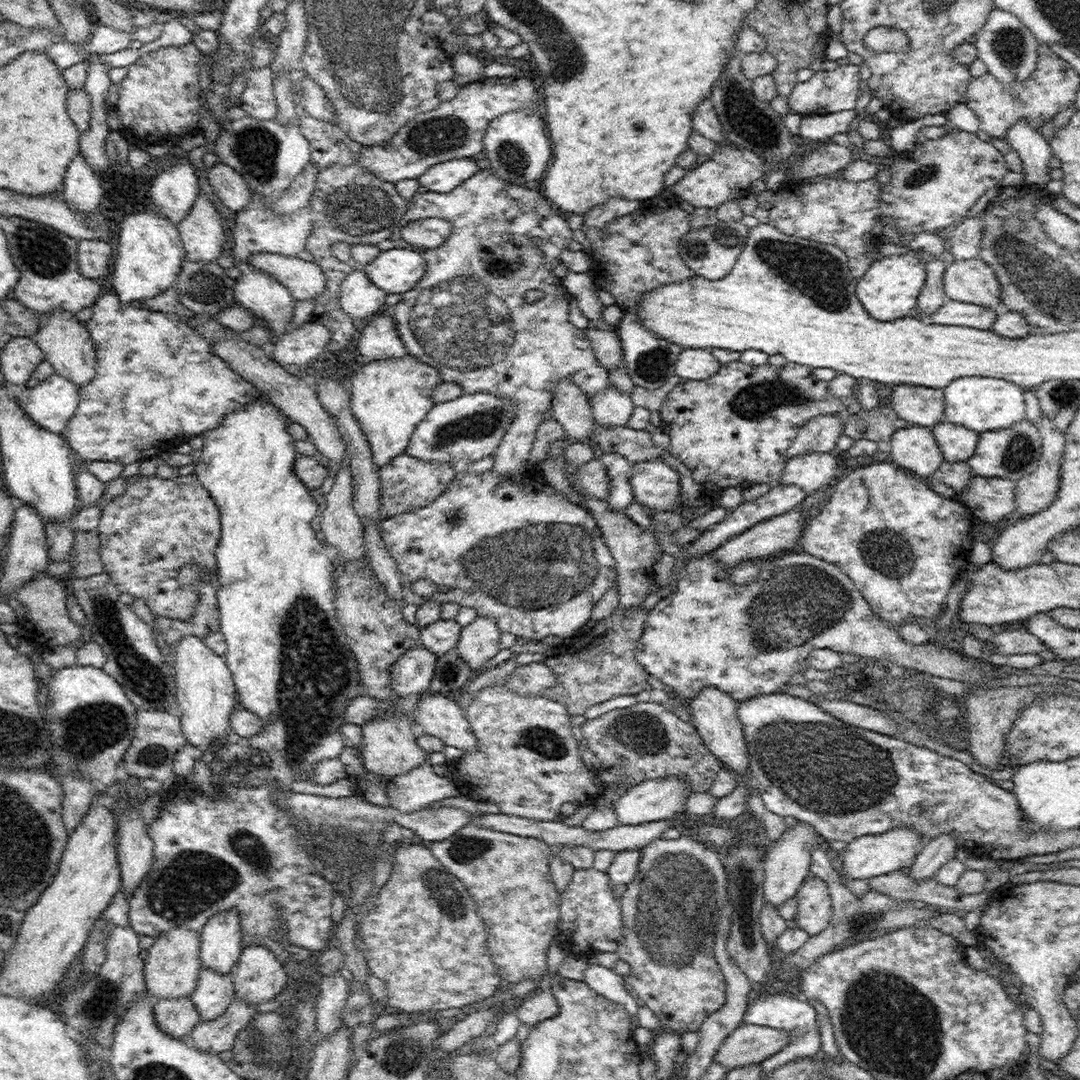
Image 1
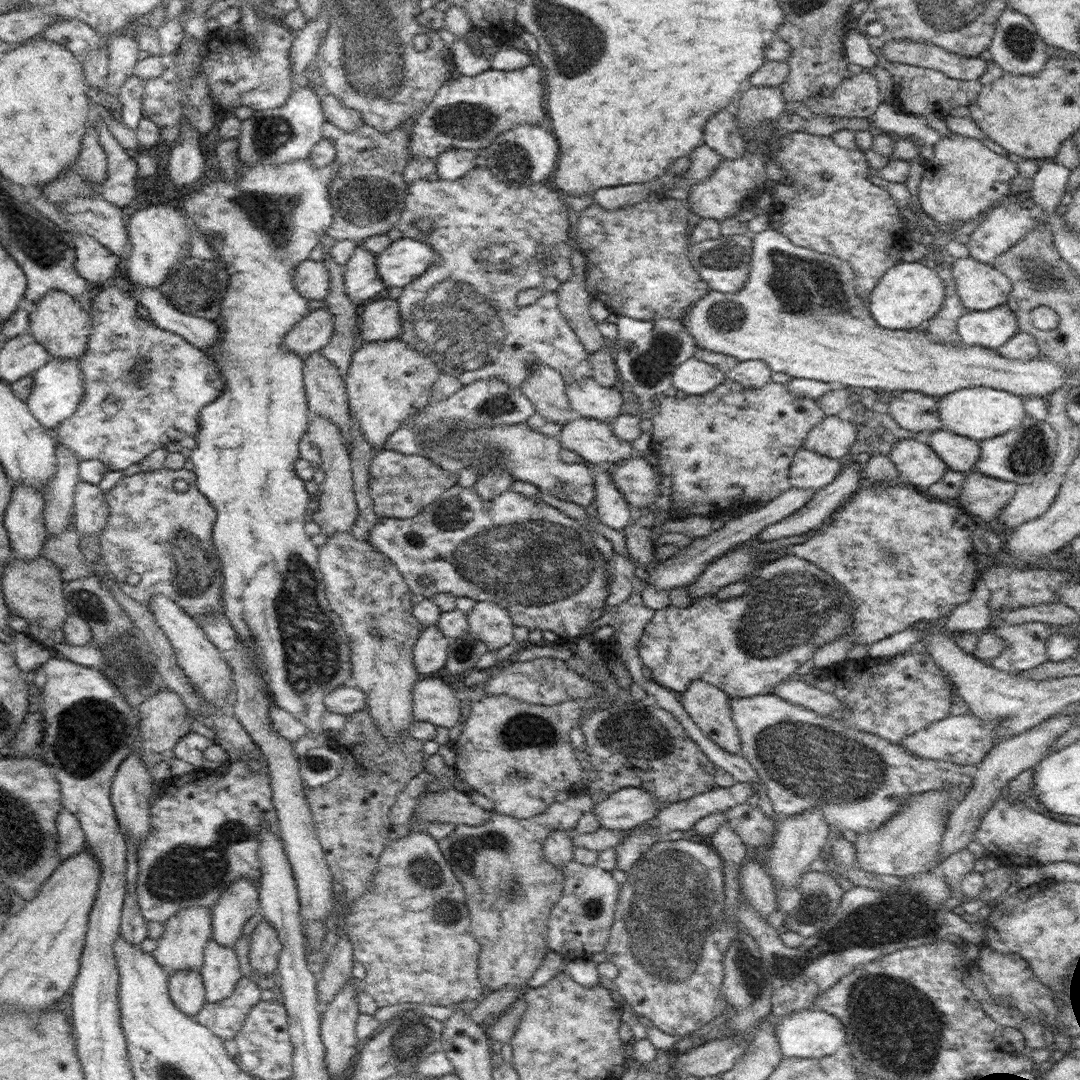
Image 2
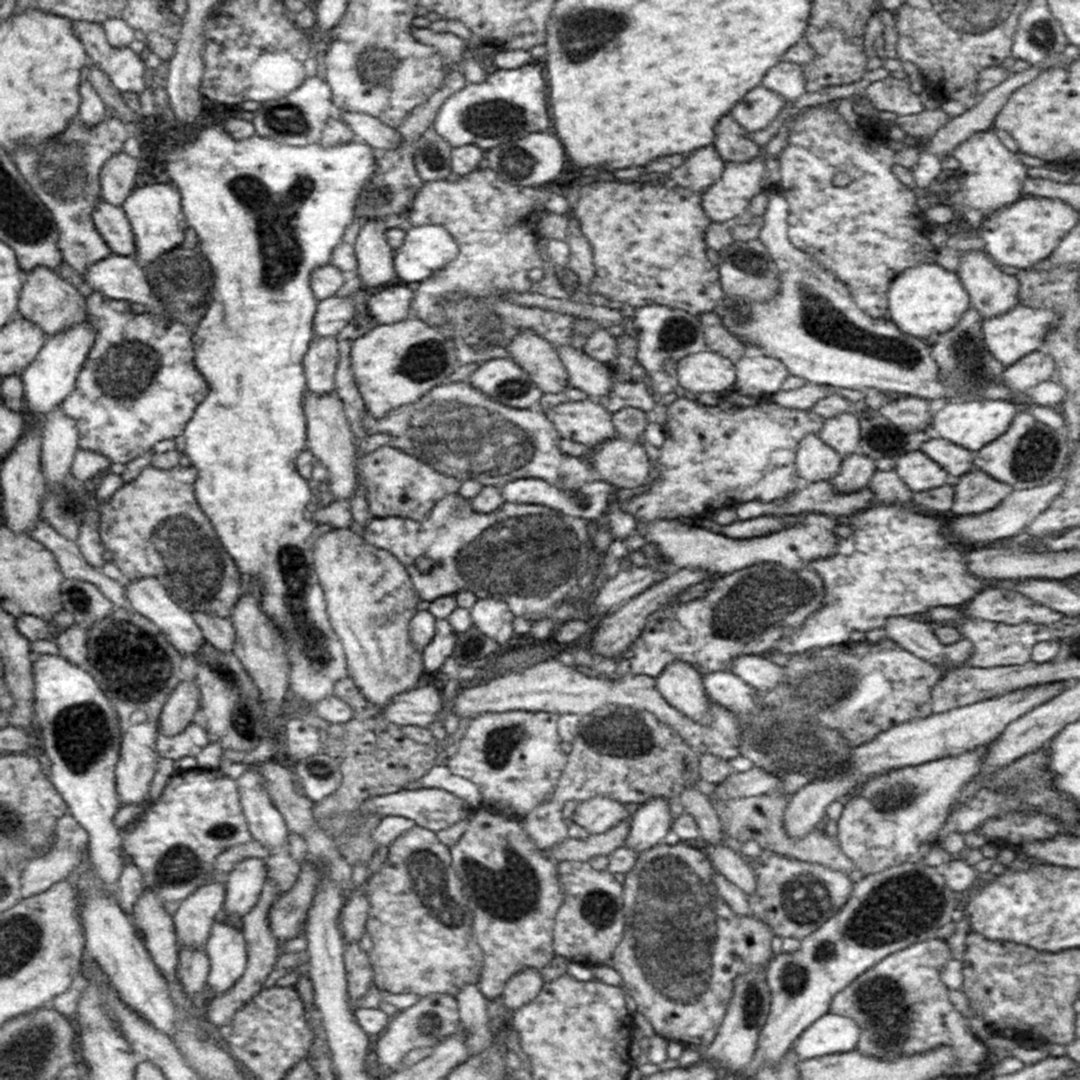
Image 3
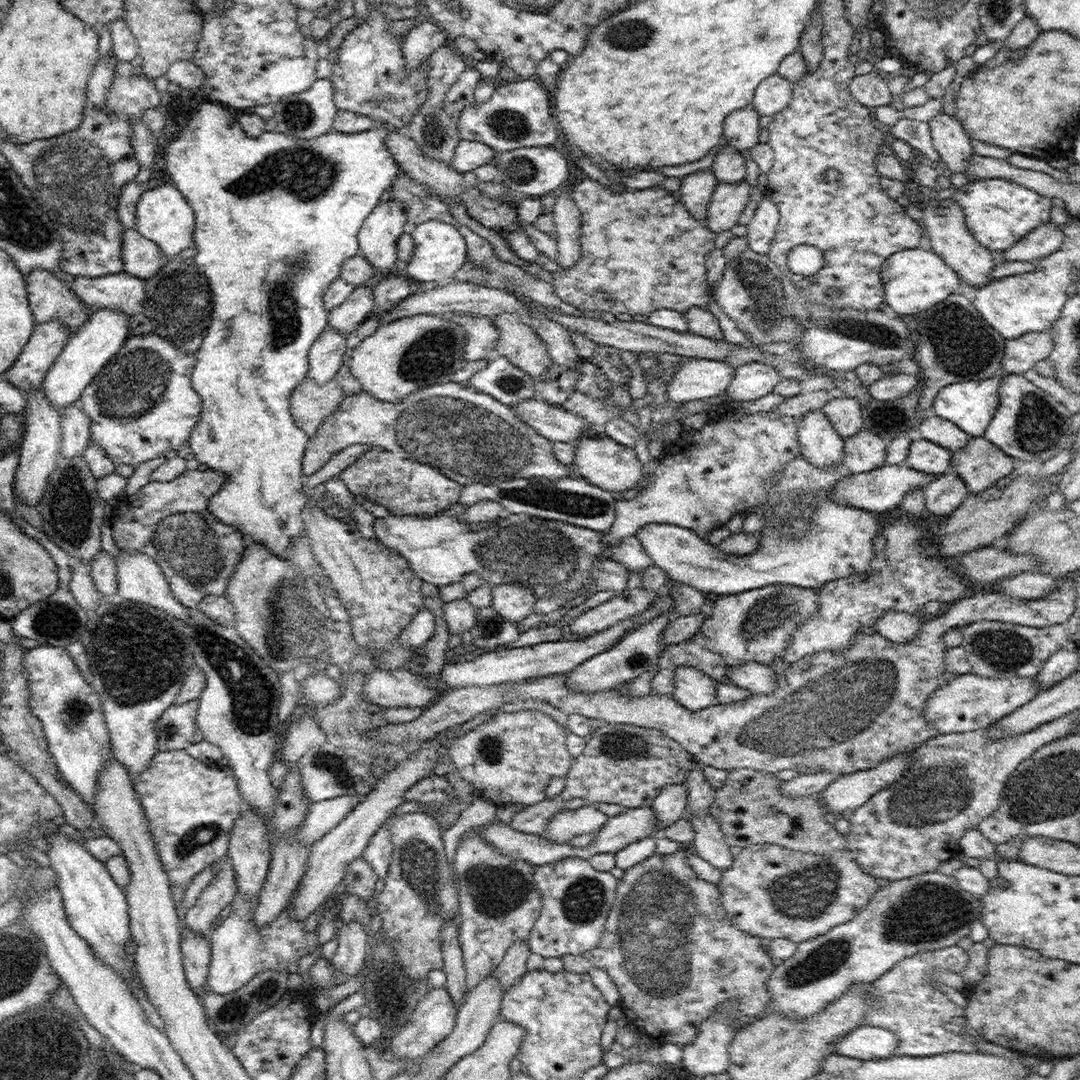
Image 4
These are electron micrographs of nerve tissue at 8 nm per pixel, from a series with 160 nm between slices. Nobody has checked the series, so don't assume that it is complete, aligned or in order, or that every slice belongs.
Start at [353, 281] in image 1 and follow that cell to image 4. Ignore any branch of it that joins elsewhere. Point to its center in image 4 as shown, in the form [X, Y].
[377, 238]

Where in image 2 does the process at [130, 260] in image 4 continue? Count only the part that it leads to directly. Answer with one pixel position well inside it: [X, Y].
[104, 222]

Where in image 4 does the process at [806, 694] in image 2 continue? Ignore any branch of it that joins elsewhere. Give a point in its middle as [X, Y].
[758, 678]

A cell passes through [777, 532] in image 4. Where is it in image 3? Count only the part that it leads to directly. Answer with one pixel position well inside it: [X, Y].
[812, 538]

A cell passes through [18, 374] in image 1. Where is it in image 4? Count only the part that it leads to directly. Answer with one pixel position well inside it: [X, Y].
[48, 340]

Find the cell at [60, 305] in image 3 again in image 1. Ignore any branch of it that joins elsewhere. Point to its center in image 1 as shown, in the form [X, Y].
[69, 350]

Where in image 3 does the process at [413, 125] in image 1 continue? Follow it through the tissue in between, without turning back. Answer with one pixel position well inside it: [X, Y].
[509, 105]

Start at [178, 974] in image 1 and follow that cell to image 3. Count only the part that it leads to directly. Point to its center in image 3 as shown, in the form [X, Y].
[193, 921]

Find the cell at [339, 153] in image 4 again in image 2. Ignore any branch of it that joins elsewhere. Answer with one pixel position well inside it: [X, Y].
[265, 224]

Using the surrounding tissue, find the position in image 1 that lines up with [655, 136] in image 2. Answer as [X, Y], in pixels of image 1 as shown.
[651, 139]

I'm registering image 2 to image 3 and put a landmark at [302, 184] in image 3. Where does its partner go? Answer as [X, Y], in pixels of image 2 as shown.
[301, 189]

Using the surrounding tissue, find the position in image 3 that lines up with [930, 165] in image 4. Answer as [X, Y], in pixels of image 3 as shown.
[962, 175]

